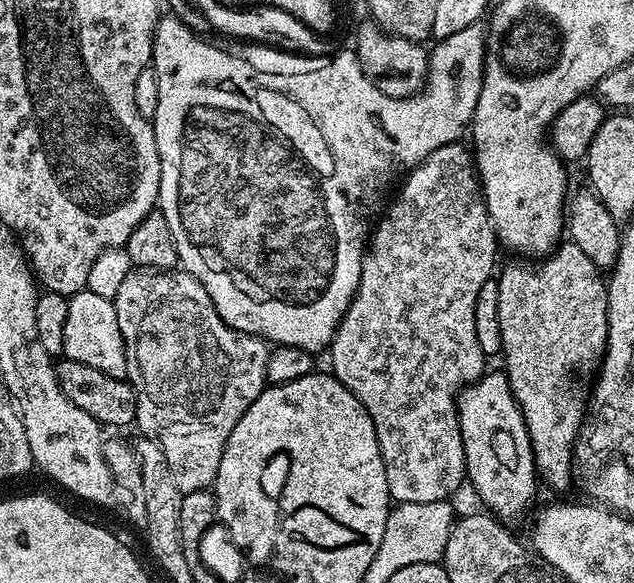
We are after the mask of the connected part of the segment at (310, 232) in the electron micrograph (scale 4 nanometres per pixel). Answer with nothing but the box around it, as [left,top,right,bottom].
[150,18,484,353]

